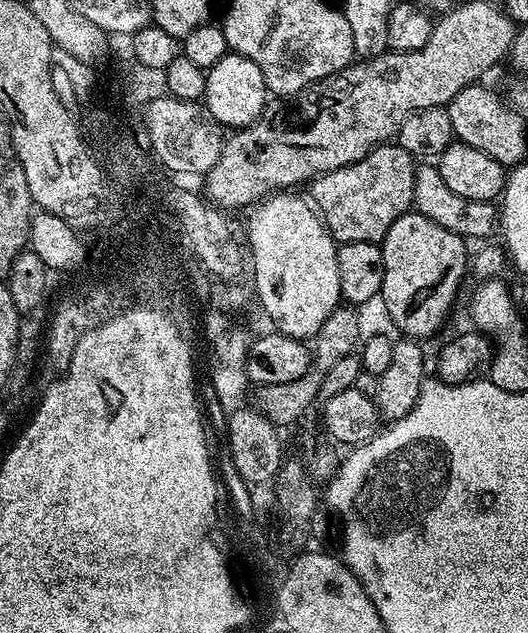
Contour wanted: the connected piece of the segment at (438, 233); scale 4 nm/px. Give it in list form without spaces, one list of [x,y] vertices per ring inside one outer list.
[[[414,211],[402,213],[395,220],[393,227],[383,236],[381,248],[383,251],[383,291],[381,302],[387,308],[387,317],[400,329],[402,336],[407,339],[424,339],[431,337],[443,325],[451,304],[455,301],[455,292],[463,281],[463,272],[466,274],[469,269],[468,242],[459,237],[453,231],[445,231],[441,223],[433,223],[425,215]]]

